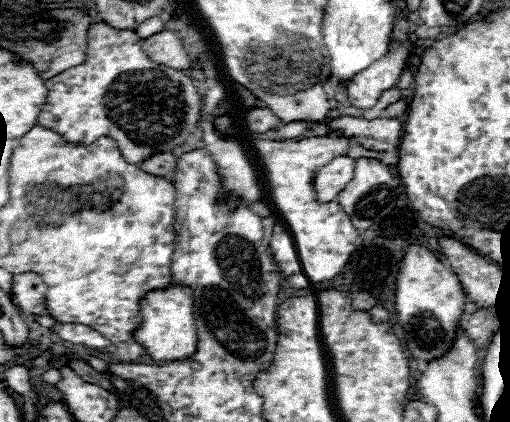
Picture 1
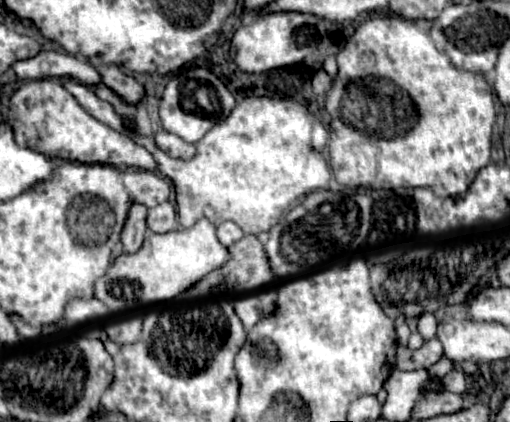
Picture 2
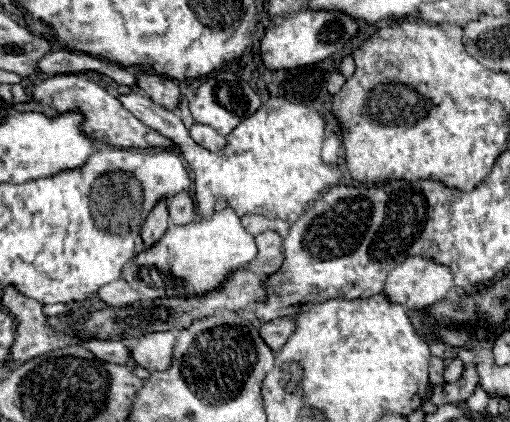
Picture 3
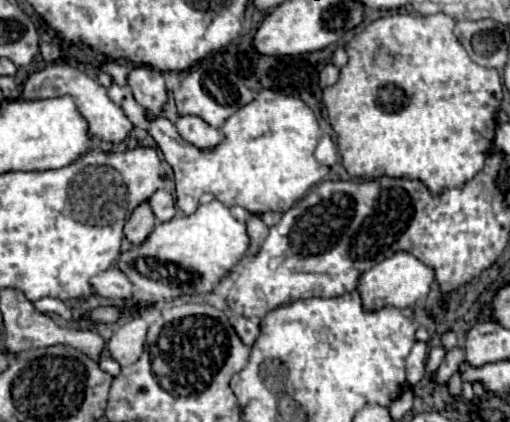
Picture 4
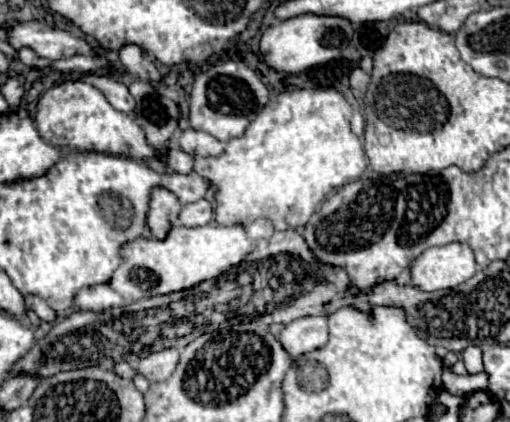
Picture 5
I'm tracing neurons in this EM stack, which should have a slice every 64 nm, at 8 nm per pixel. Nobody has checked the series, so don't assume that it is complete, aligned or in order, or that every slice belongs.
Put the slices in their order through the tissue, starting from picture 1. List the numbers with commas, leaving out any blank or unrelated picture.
1, 4, 3, 2, 5

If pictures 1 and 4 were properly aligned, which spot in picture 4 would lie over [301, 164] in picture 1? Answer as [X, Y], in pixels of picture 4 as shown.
[194, 164]

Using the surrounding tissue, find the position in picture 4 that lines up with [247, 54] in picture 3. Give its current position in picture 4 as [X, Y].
[236, 41]

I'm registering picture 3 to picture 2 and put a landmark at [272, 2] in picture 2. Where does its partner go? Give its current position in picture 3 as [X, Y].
[296, 5]

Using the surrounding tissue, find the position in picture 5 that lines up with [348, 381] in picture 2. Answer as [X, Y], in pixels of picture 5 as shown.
[396, 400]

